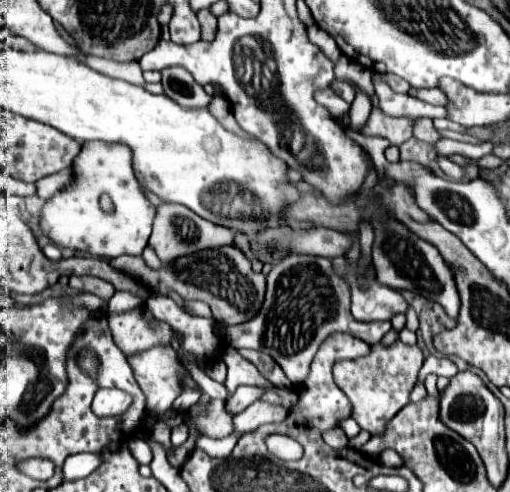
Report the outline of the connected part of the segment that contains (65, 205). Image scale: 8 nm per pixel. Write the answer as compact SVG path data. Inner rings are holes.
M86 142L72 168L76 172L72 186L44 204L40 218L42 232L58 246L82 250L100 258L116 258L122 254L140 256L148 244L156 208L142 194L142 188L134 178L130 150L122 144ZM102 194L110 196L114 204L112 212L100 208Z

